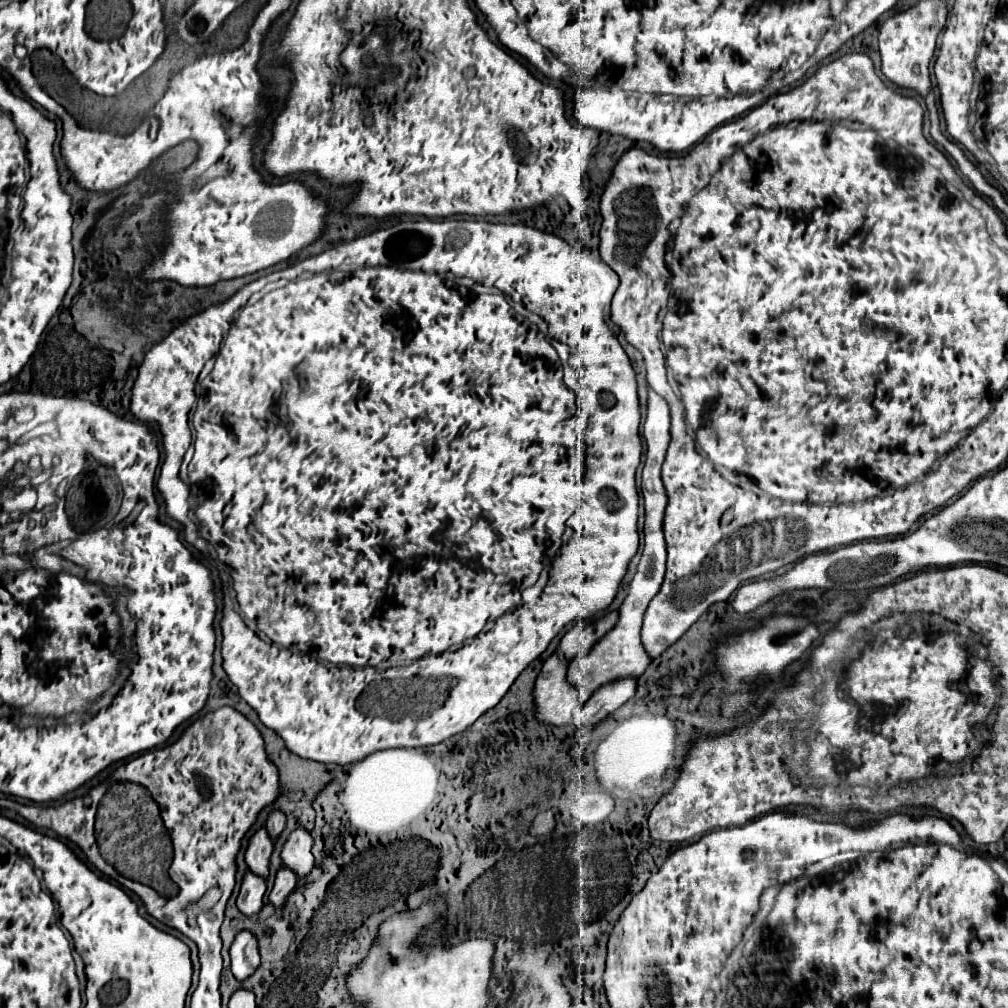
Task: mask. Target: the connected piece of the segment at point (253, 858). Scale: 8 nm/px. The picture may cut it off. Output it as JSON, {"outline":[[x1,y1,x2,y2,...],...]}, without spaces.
{"outline":[[265,826,249,836,249,844,245,850,245,862,255,874,259,874,263,878,267,878,267,874,269,874,267,864,269,864,271,850,273,850,273,842,269,840]]}

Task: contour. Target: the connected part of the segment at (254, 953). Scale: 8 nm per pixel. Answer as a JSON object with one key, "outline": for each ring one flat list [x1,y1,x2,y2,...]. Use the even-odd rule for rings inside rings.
{"outline":[[241,930,233,944,231,944,231,972,239,982,255,972,259,966,259,950,257,950,257,936,249,930]]}

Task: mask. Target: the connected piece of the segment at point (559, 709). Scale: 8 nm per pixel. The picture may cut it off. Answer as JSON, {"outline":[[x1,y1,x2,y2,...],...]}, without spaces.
{"outline":[[561,654,547,658,535,682,537,718,545,724,569,724,575,706,579,706,579,690,569,682,569,662]]}

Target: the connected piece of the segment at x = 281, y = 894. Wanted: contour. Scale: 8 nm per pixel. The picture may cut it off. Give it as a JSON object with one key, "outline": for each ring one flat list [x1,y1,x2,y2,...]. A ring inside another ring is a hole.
{"outline":[[281,866,277,870,277,874,275,874,275,884,273,884,273,890,269,892,269,900,277,908,281,908,283,902,285,902,285,898,287,898,287,894,293,890,295,882,297,882,295,872,291,872,291,868,287,868,287,866]]}

